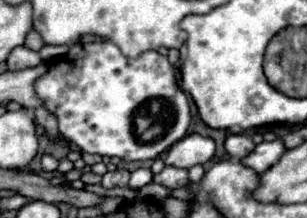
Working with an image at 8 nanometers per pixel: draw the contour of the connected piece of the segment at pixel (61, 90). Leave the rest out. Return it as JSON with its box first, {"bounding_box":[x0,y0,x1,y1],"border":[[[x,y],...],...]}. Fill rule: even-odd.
{"bounding_box":[36,41,190,161],"border":[[[110,41],[76,43],[66,57],[52,61],[50,71],[36,81],[44,107],[58,117],[58,129],[86,153],[120,157],[126,161],[156,159],[176,141],[186,137],[190,103],[176,81],[176,71],[158,51],[126,57]],[[136,115],[152,119],[152,129],[136,135]]]}

